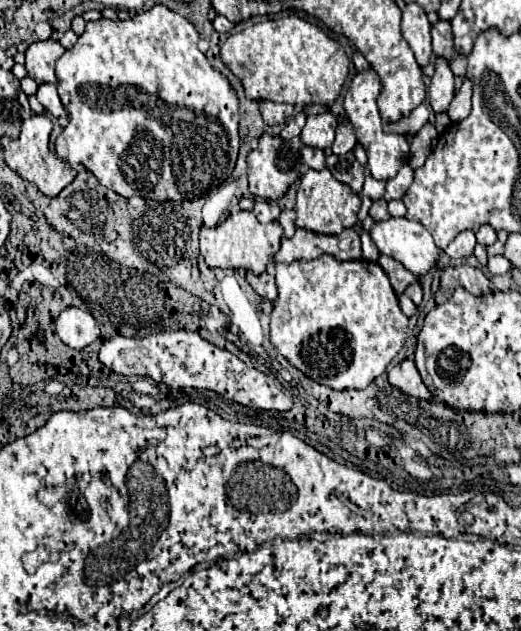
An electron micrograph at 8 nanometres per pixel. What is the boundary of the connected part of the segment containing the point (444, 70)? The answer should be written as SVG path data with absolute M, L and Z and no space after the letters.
M436 57L434 69L436 71L428 87L428 99L436 113L444 113L454 97L454 73L450 69L450 63L444 61L444 57Z

